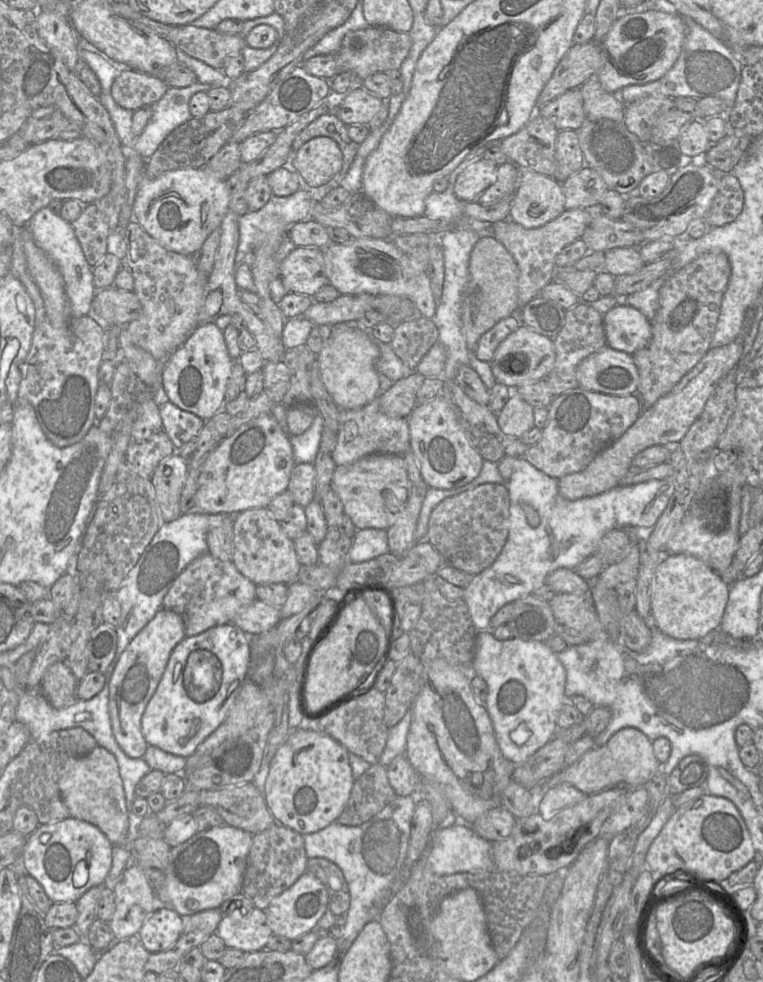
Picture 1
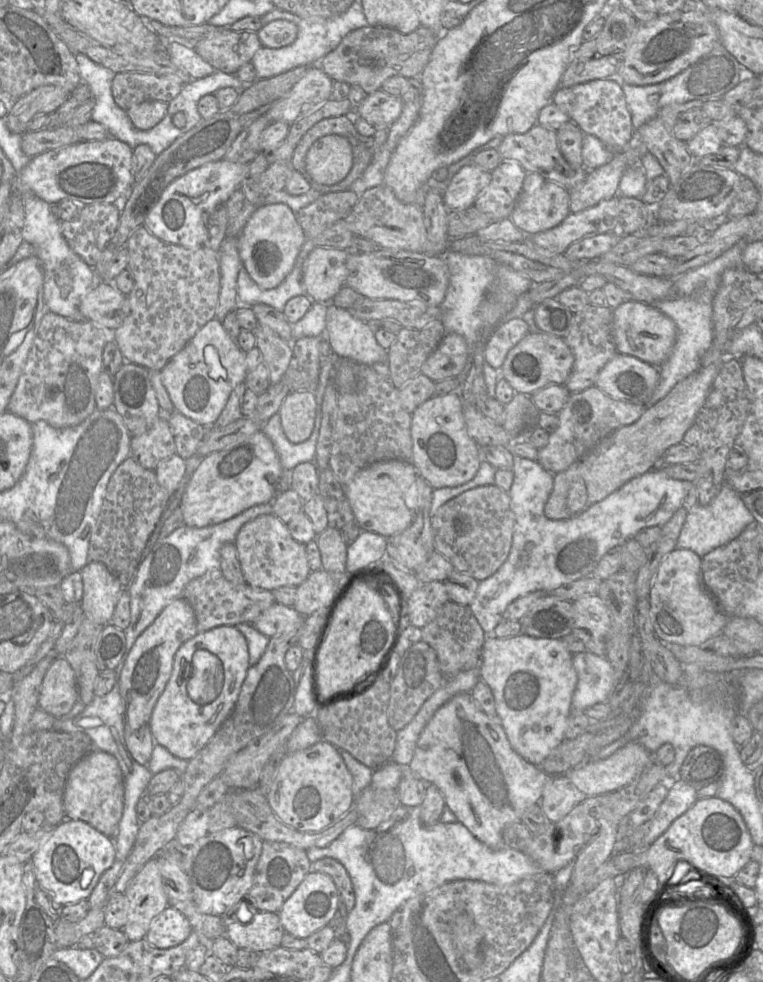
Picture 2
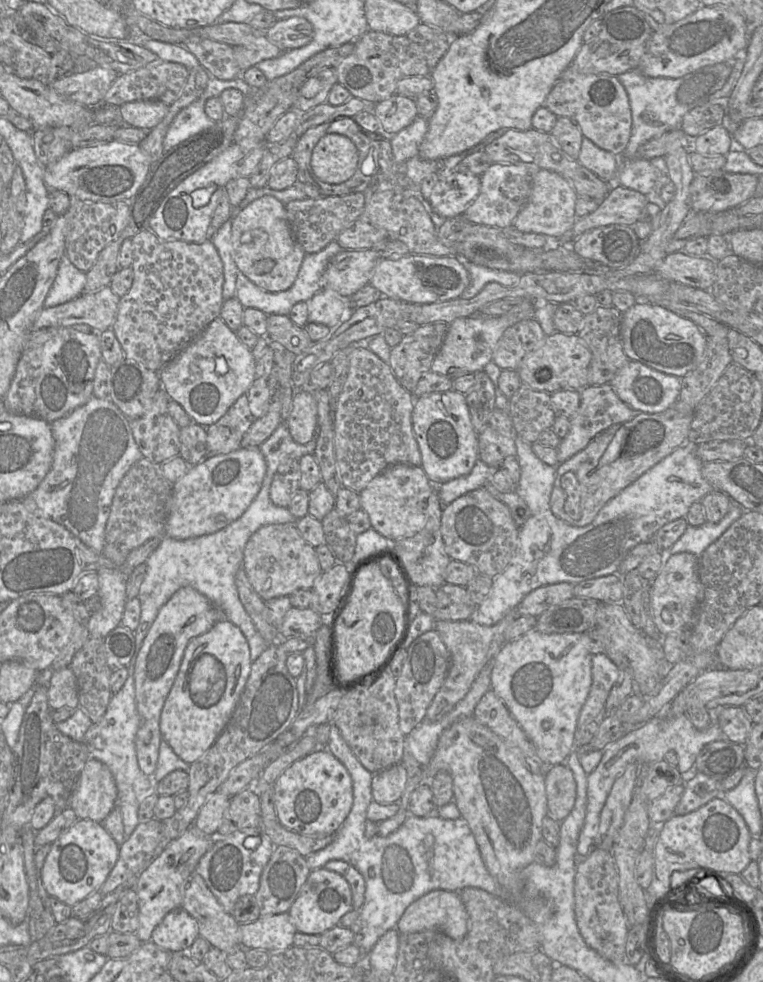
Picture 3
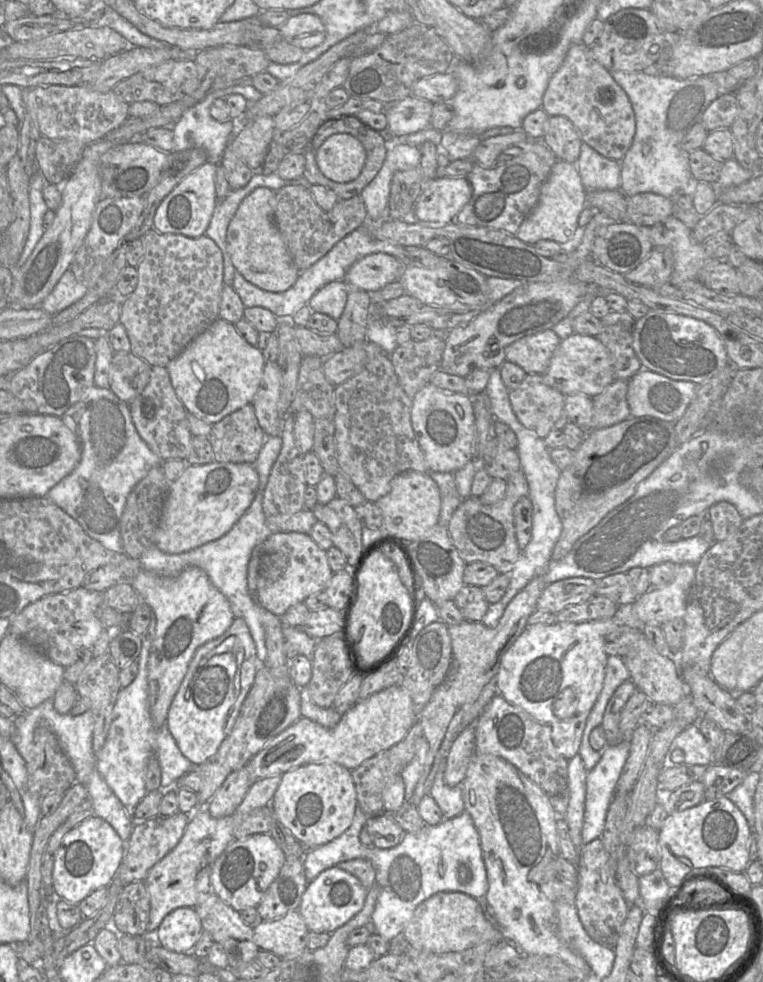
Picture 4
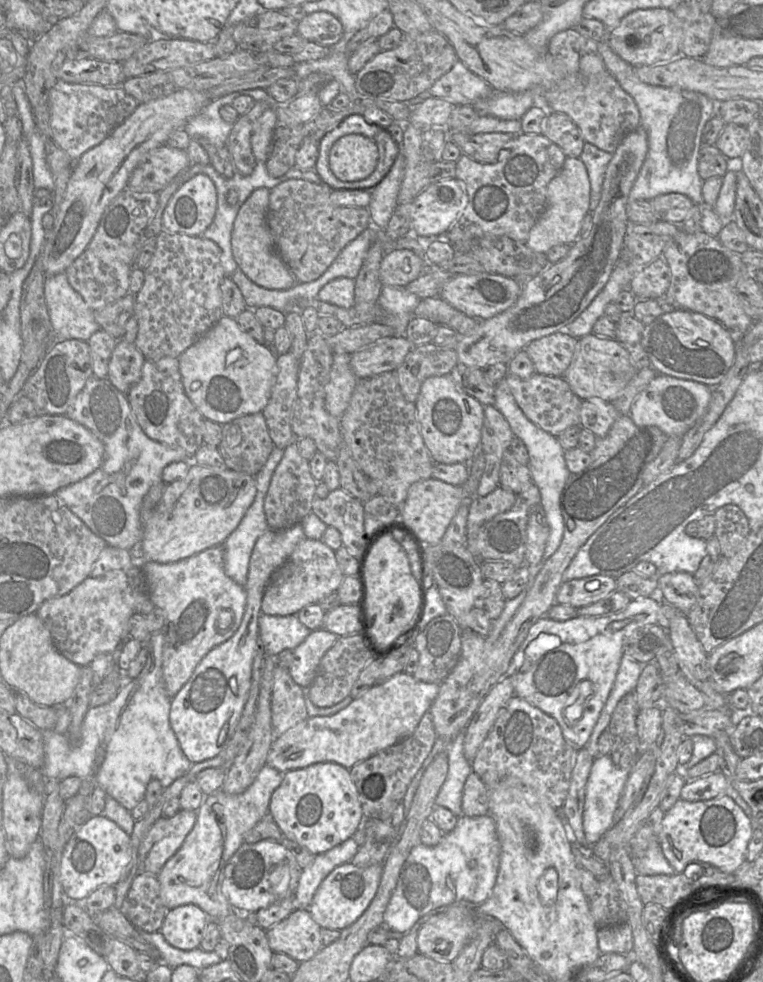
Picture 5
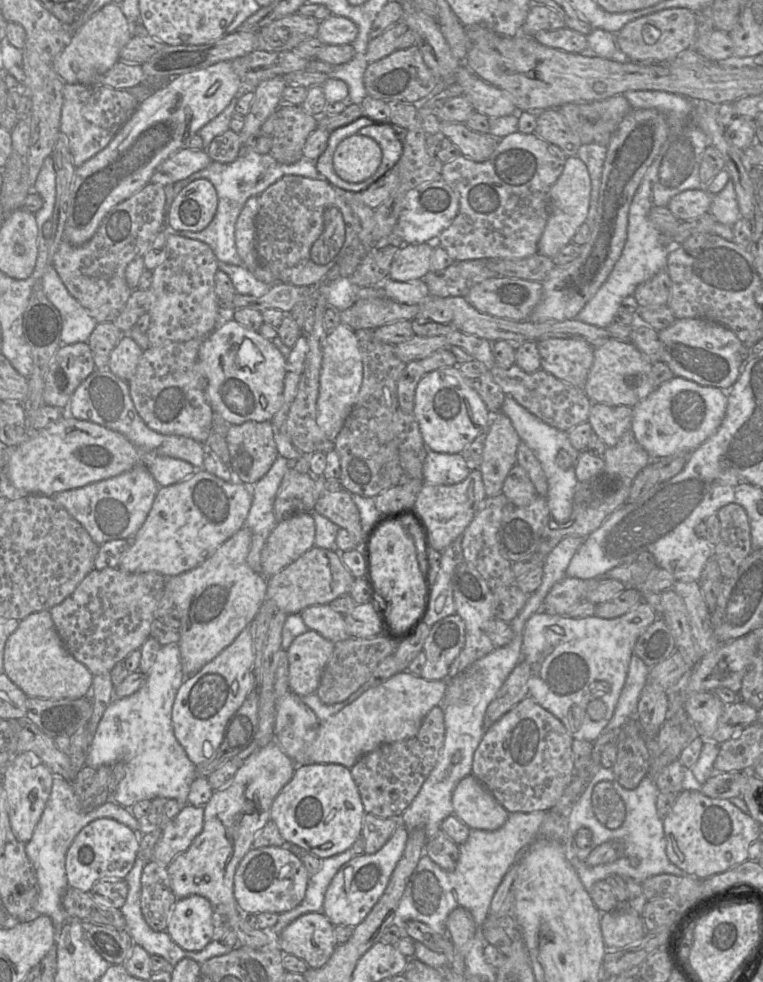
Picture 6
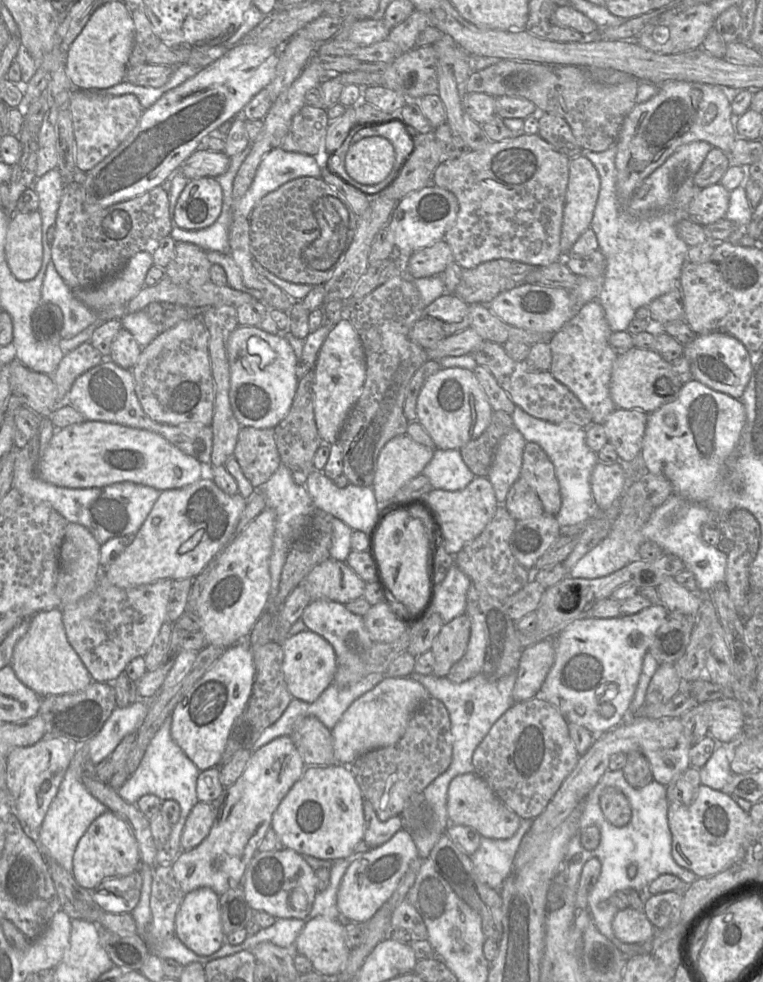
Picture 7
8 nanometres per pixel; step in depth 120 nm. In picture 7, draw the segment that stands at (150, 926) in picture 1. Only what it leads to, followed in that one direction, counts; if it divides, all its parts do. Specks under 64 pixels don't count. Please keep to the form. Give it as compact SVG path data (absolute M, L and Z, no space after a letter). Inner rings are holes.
M201 887L184 895L175 917L175 935L190 950L200 956L209 956L226 942L222 929L219 895L209 887Z

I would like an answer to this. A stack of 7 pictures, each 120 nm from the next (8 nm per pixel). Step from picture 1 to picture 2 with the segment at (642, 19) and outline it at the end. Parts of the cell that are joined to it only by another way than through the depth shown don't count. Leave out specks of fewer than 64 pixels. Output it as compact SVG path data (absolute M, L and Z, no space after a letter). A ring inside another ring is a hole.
M699 11L674 12L639 22L617 76L623 83L634 86L658 84L697 62L717 44L720 40L716 26Z

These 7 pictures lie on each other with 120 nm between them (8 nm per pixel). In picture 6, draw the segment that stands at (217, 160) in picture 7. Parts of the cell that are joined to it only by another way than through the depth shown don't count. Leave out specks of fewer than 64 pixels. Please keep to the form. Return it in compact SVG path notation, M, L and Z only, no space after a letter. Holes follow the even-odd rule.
M183 148L164 160L153 173L150 183L164 187L206 168L212 159L206 150Z

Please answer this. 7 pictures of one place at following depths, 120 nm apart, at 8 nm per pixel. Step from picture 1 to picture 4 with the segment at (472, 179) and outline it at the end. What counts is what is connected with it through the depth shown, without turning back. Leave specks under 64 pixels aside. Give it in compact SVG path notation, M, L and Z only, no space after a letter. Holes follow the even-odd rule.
M439 177L428 181L415 204L413 218L431 225L455 222L471 196L472 187L467 178Z

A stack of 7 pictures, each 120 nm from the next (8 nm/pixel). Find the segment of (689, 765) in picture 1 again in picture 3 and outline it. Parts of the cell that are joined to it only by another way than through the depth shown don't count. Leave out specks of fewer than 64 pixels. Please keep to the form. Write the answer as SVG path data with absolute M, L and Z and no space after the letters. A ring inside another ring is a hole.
M728 739L706 744L696 757L694 772L722 780L745 765L744 744L734 743Z

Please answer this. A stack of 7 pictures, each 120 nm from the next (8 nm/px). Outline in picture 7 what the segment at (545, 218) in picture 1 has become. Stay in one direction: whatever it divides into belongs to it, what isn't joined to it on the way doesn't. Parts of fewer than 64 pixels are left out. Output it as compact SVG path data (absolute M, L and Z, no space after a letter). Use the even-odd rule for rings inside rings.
M583 155L572 158L560 240L563 255L590 228L599 191L600 178L592 162Z

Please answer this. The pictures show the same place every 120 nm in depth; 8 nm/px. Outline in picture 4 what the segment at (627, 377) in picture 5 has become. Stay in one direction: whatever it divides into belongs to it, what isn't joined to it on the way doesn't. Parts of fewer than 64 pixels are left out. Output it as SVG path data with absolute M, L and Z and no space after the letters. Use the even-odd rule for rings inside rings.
M577 333L561 340L550 359L548 369L541 376L545 384L565 396L585 394L593 397L615 380L613 361L608 349L597 337Z

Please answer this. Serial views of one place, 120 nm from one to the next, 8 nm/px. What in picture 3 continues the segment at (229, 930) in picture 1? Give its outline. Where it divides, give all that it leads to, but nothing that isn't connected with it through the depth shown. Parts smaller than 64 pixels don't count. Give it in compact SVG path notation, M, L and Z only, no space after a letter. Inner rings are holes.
M288 912L260 916L256 921L239 924L241 946L244 949L262 949L269 953L293 946L297 932Z

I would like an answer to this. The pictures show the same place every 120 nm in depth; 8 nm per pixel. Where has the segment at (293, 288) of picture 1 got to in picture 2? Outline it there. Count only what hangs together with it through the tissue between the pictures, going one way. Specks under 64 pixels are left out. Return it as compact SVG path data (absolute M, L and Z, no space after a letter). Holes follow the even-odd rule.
M320 246L310 252L302 268L302 284L310 300L331 303L345 285L348 255L348 250Z

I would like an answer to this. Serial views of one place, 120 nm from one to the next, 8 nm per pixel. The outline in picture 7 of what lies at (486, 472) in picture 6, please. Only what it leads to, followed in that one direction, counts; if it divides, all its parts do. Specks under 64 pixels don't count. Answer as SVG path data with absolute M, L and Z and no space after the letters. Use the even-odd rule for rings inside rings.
M514 427L496 448L487 478L499 504L504 504L509 489L520 477L525 444L523 435Z

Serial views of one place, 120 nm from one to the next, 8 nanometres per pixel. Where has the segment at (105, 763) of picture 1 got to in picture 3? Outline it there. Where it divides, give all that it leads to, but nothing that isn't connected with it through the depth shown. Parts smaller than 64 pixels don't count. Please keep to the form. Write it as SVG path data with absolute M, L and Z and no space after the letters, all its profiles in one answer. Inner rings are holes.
M90 757L76 782L69 799L69 807L78 819L99 823L117 804L117 787L109 768Z

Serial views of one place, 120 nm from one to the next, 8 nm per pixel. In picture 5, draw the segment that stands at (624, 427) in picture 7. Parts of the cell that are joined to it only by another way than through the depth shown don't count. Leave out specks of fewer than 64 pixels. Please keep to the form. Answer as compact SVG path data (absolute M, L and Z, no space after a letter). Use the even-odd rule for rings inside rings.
M582 400L579 425L592 432L597 438L602 438L606 436L619 415L611 402Z

